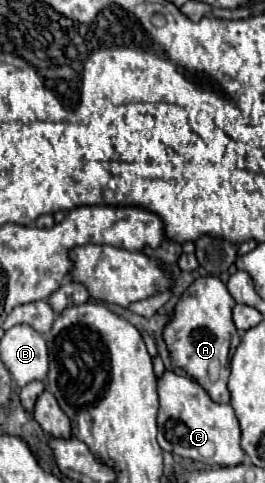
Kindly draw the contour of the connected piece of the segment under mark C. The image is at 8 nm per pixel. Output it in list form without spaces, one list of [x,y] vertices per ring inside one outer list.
[[[165,372],[159,386],[159,446],[171,454],[217,466],[237,466],[245,460],[241,448],[241,428],[229,404],[215,404],[207,392],[191,378],[175,372]]]

